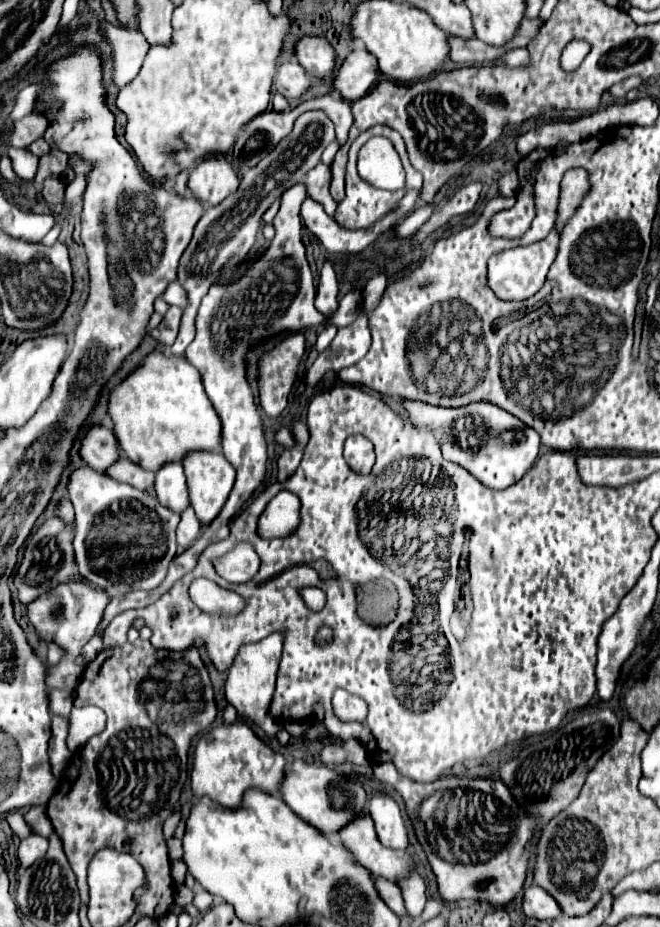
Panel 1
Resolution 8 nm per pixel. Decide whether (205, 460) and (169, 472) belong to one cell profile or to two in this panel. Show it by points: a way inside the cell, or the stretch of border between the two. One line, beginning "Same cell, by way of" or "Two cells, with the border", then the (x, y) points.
Two cells, with the border (180, 462), (183, 465), (184, 473), (186, 476), (190, 506)

